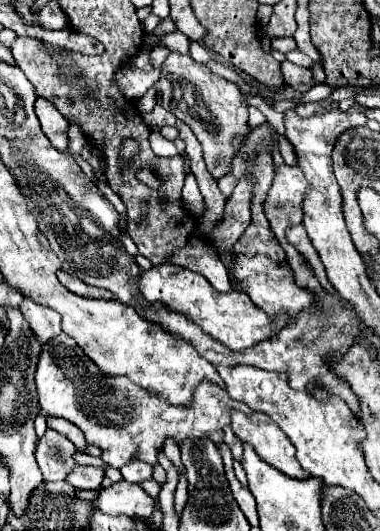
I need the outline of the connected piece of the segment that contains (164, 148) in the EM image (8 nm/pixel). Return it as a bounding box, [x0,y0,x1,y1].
[149,133,179,157]

